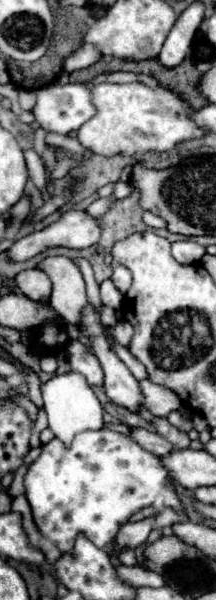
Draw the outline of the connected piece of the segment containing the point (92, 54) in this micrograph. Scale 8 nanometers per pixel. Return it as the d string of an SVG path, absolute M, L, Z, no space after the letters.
M84 44L80 50L76 50L72 56L68 56L64 60L64 72L76 72L76 70L84 70L88 66L92 66L94 62L98 62L102 58L102 54L98 52L96 46L92 44Z

